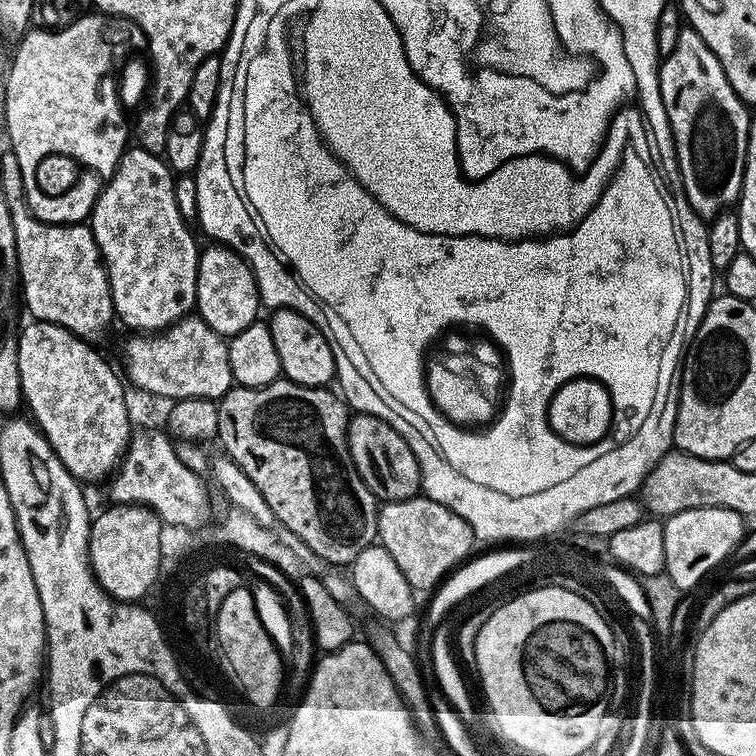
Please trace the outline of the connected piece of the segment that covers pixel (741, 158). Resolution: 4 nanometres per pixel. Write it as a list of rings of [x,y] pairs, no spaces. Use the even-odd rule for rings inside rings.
[[[691,26],[681,27],[678,46],[674,46],[674,50],[663,57],[658,71],[662,106],[666,110],[666,118],[672,131],[672,142],[676,145],[676,164],[680,168],[680,181],[690,206],[701,218],[711,218],[719,212],[729,211],[739,201],[742,190],[748,149],[749,109],[738,98],[734,86],[730,86],[710,46],[706,46],[704,39]]]

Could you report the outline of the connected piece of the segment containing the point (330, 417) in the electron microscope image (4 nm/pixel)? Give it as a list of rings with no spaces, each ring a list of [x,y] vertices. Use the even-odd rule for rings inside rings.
[[[287,378],[261,388],[233,386],[218,401],[218,440],[228,451],[227,459],[234,461],[258,486],[281,525],[289,528],[305,549],[321,556],[325,565],[348,566],[376,540],[378,501],[362,482],[348,449],[350,409],[335,391],[328,391],[332,390],[307,388]]]

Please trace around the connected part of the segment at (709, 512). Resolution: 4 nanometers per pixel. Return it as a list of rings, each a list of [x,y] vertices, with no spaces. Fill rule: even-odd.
[[[725,508],[686,510],[663,521],[666,538],[664,571],[681,590],[692,588],[711,568],[716,568],[727,556],[735,553],[736,545],[744,539],[745,517]]]

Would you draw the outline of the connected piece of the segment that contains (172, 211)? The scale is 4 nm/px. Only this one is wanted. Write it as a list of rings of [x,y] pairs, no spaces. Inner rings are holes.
[[[139,146],[120,153],[120,165],[96,197],[90,213],[90,227],[108,269],[112,291],[112,306],[118,320],[140,334],[155,334],[171,324],[178,323],[196,306],[196,271],[200,252],[192,237],[189,221],[179,213],[174,198],[174,173],[157,153],[147,152]]]

